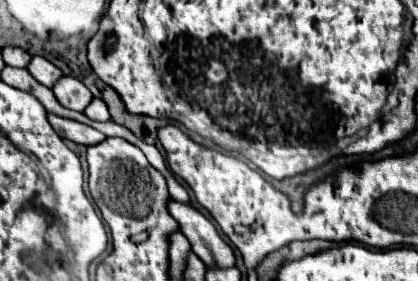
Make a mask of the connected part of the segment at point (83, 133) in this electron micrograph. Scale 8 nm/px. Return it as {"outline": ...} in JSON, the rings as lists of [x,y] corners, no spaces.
{"outline":[[[49,115],[49,123],[51,127],[63,137],[63,139],[71,139],[75,143],[83,143],[83,145],[97,145],[105,139],[105,135],[85,123],[73,121],[73,119],[63,119],[57,115]]]}

